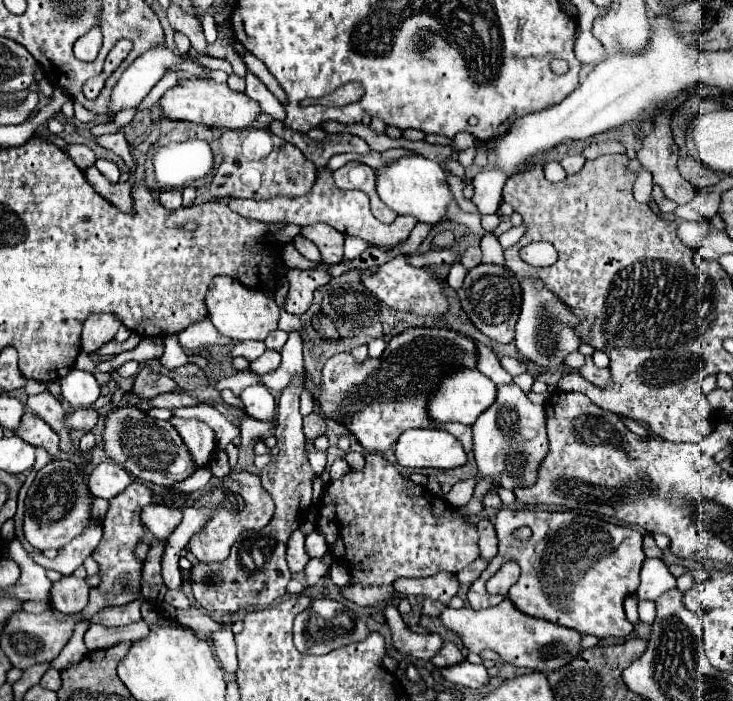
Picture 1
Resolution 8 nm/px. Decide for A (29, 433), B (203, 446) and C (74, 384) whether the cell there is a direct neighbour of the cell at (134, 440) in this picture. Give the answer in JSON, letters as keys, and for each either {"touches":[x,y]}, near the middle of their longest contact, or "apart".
{"A":"apart","B":{"touches":[184,444]},"C":"apart"}

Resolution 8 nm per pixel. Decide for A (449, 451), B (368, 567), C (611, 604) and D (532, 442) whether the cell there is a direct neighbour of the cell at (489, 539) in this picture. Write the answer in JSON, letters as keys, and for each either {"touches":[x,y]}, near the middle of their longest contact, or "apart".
{"A":"apart","B":{"touches":[477,541]},"C":{"touches":[497,540]},"D":"apart"}

